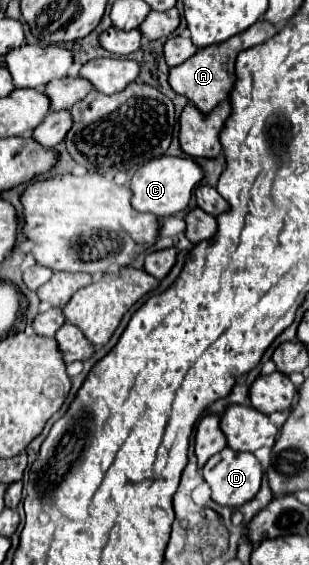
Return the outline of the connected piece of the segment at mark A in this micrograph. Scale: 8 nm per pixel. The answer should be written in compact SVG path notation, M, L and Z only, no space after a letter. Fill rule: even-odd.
M260 19L260 21L256 21L254 27L246 29L244 33L238 33L238 35L230 37L230 41L224 41L222 45L210 45L206 49L200 49L196 55L192 55L182 65L170 69L170 87L176 93L188 97L198 109L202 109L202 113L210 113L218 103L228 99L228 95L234 87L234 81L236 81L234 63L236 63L238 53L242 49L250 49L258 43L264 43L266 39L274 37L274 33L278 33L278 27Z

